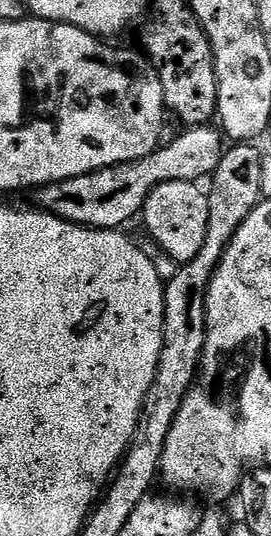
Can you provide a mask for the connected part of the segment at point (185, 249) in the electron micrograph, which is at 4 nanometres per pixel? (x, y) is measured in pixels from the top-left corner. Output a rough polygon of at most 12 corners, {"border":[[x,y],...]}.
{"border":[[197,182],[160,183],[142,220],[178,265],[193,260],[209,223]]}

